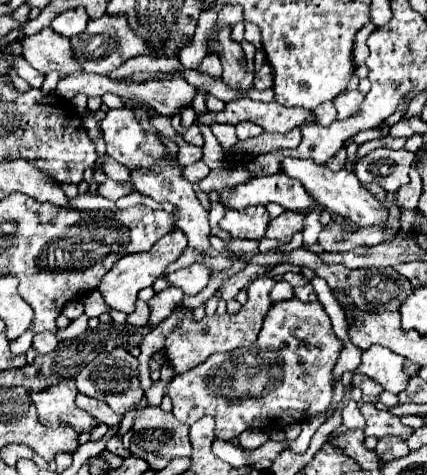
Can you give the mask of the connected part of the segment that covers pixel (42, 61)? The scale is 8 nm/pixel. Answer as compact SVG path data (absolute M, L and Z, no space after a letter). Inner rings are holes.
M44 27L40 33L22 39L24 59L42 75L58 71L60 77L74 75L82 71L80 63L74 59L70 39L58 35L50 27Z

